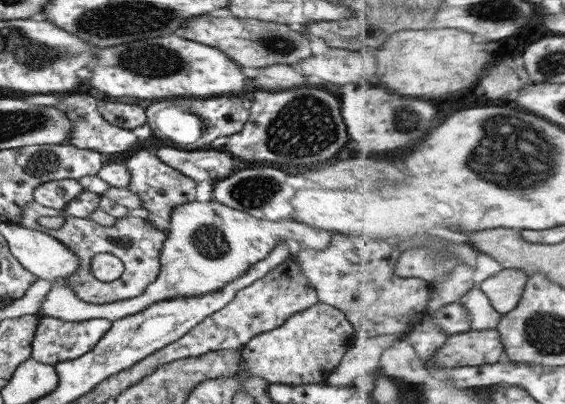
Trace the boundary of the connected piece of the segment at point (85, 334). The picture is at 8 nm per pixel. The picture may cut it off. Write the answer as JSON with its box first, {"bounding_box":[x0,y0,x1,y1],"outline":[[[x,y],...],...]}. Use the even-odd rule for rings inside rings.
{"bounding_box":[30,316,110,365],"outline":[[[39,316],[31,341],[30,358],[35,362],[46,365],[55,365],[58,362],[77,358],[89,352],[109,327],[110,321],[104,318],[92,318],[81,322],[65,322],[59,320],[59,318]]]}

